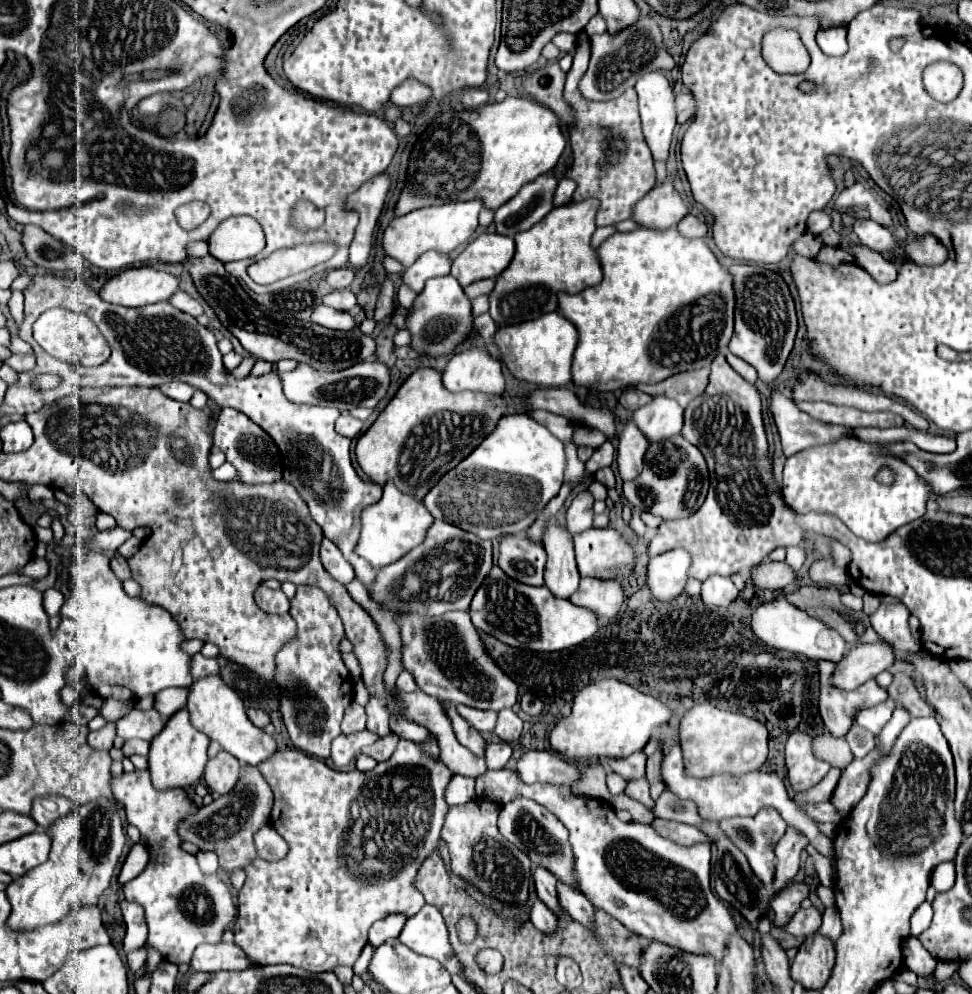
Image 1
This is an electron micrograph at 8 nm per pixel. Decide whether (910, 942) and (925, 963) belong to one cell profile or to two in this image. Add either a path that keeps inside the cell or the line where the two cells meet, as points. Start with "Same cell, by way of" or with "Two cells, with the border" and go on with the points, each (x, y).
Same cell, by way of (920, 954)

